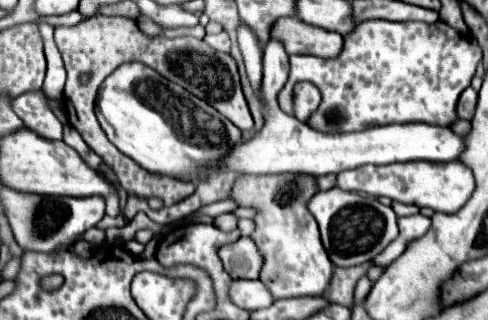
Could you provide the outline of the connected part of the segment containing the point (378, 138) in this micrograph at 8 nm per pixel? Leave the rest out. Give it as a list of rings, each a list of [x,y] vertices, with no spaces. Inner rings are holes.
[[[270,38],[264,46],[264,80],[262,80],[262,96],[264,96],[264,128],[248,142],[238,144],[228,158],[222,160],[224,172],[236,170],[242,174],[310,174],[314,178],[326,174],[338,174],[350,168],[360,168],[364,164],[394,164],[394,162],[412,162],[412,160],[428,160],[428,162],[452,162],[458,160],[466,148],[462,136],[458,136],[452,128],[432,126],[432,124],[392,124],[392,126],[374,126],[362,132],[352,134],[324,134],[308,124],[298,122],[294,116],[284,114],[276,102],[278,92],[286,84],[288,78],[288,54],[280,40]]]

